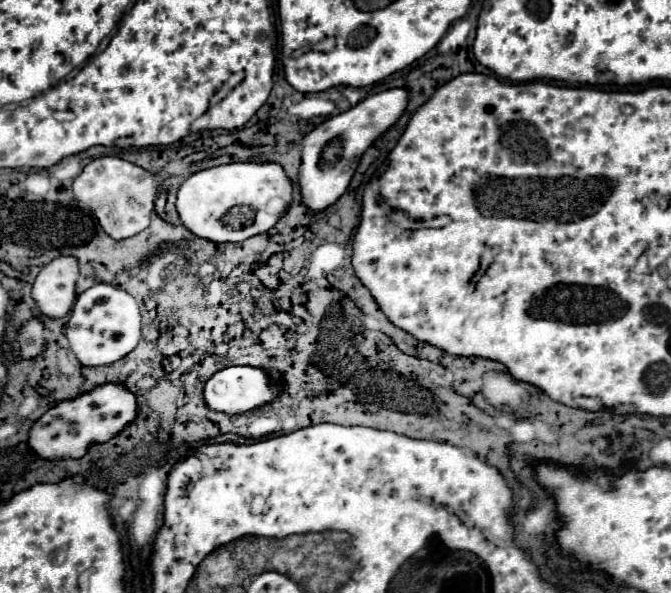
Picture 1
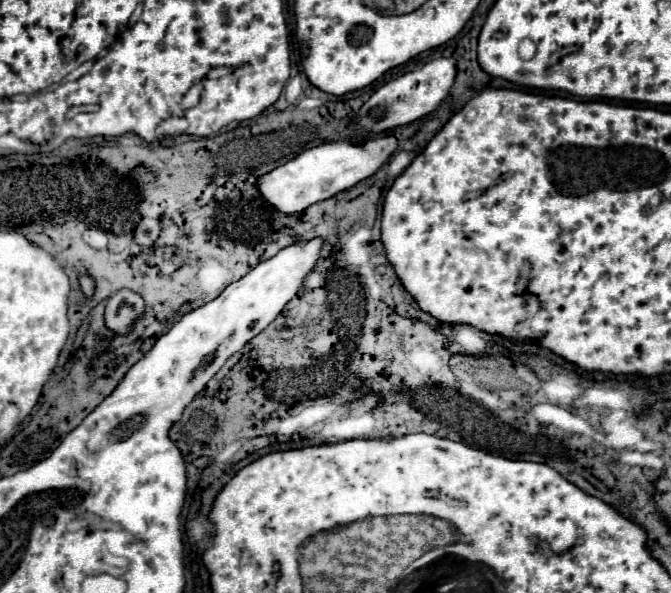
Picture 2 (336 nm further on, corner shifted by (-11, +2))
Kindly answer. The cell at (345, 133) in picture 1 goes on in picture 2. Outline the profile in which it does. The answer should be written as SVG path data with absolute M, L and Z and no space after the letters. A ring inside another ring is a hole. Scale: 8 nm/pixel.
M436 58L432 62L426 62L420 70L412 70L396 80L390 80L382 84L370 98L368 102L360 108L356 122L374 134L386 132L390 128L410 124L438 108L438 104L448 96L454 78L456 78L456 60L454 58Z

